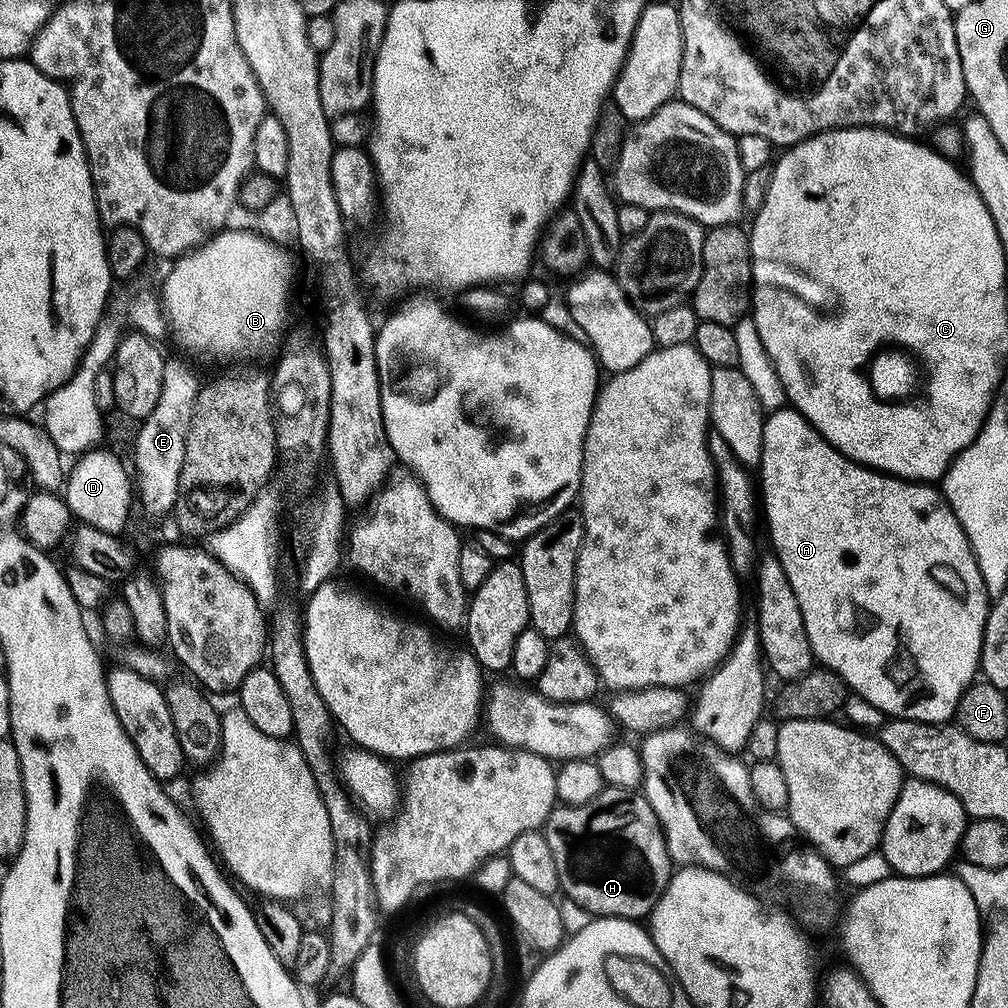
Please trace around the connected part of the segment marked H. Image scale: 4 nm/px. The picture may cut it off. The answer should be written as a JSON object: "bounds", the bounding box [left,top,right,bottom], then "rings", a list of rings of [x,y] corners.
{"bounds":[542,786,674,922],"rings":[[[605,786],[590,802],[560,804],[546,818],[542,831],[550,845],[550,854],[554,854],[560,892],[567,899],[578,902],[593,917],[617,916],[637,922],[651,917],[652,909],[672,878],[674,865],[654,810],[639,791]]]}

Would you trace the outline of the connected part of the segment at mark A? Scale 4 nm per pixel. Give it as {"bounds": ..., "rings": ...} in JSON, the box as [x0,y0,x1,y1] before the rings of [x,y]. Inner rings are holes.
{"bounds":[758,406,990,724],"rings":[[[791,406],[767,413],[758,474],[760,474],[758,492],[762,497],[762,516],[763,519],[764,516],[768,519],[768,536],[773,544],[771,547],[786,572],[790,586],[793,587],[794,597],[798,600],[813,657],[823,667],[836,672],[847,687],[853,693],[856,691],[870,707],[885,712],[883,714],[885,717],[918,720],[922,724],[943,724],[951,721],[956,715],[956,707],[963,692],[977,679],[980,672],[980,651],[990,597],[984,588],[984,579],[978,570],[970,542],[954,510],[944,499],[943,491],[928,482],[902,480],[899,476],[889,476],[886,472],[878,472],[875,468],[866,468],[862,464],[854,463],[830,442],[826,442],[826,438],[822,438],[818,429]]]}

